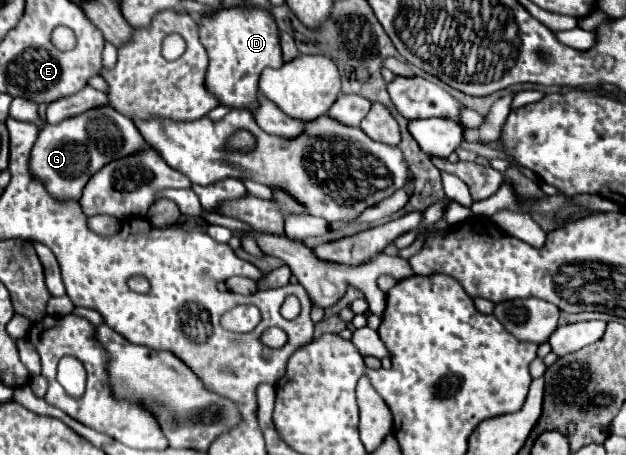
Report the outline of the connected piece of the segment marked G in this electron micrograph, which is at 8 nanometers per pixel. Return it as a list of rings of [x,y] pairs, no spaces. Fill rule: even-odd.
[[[110,106],[72,116],[60,124],[46,124],[30,154],[30,174],[44,184],[48,194],[56,200],[78,200],[86,182],[102,170],[108,162],[132,156],[146,148],[146,140],[130,118]]]

